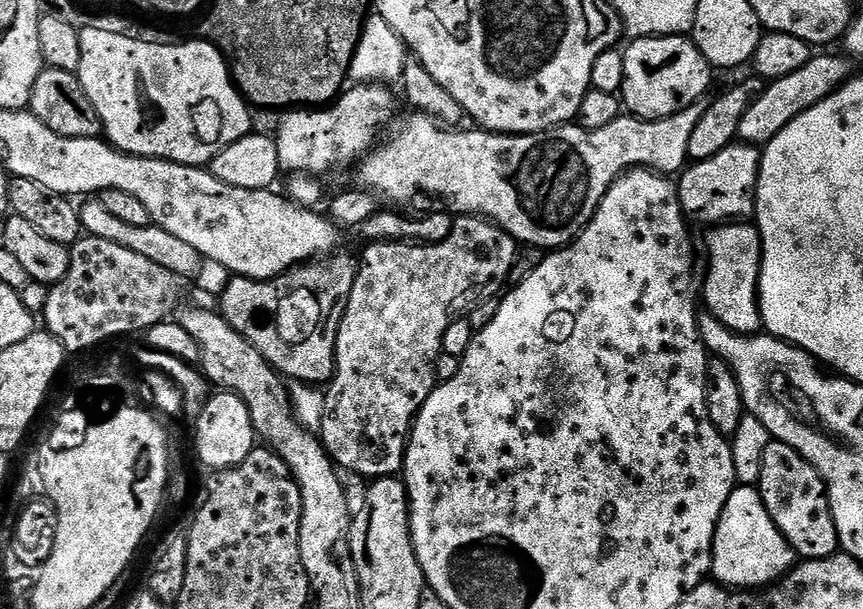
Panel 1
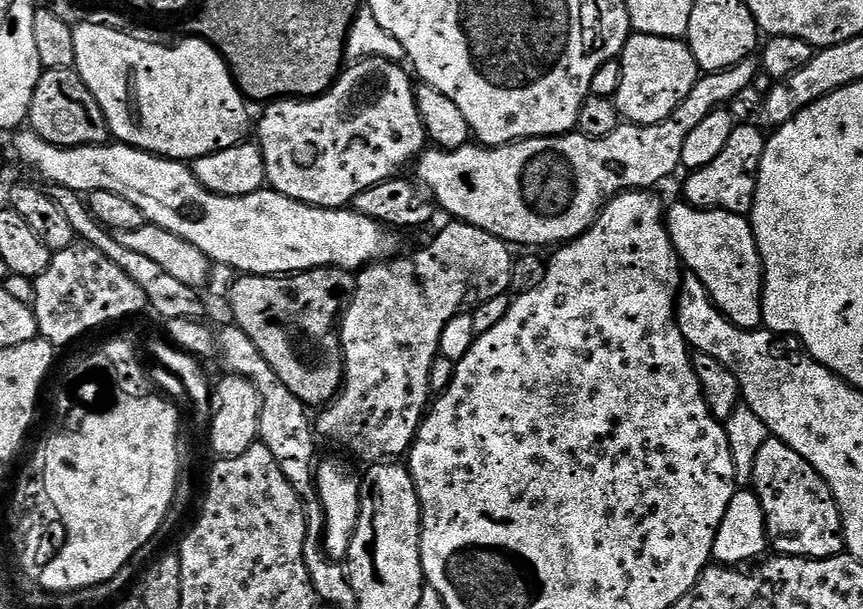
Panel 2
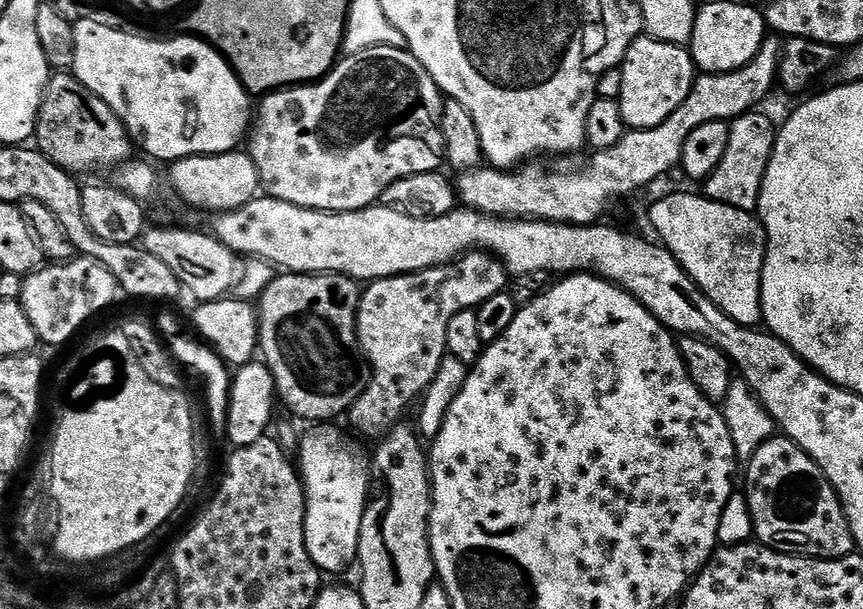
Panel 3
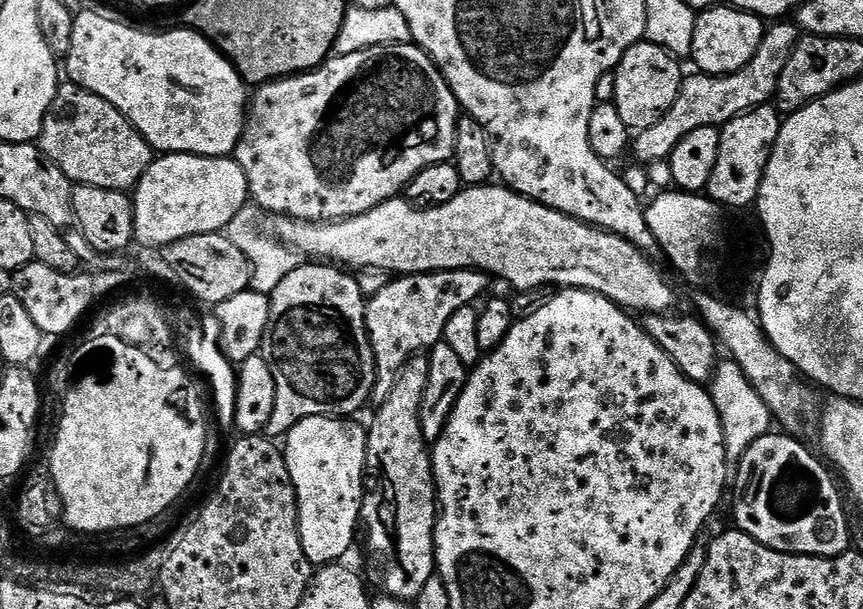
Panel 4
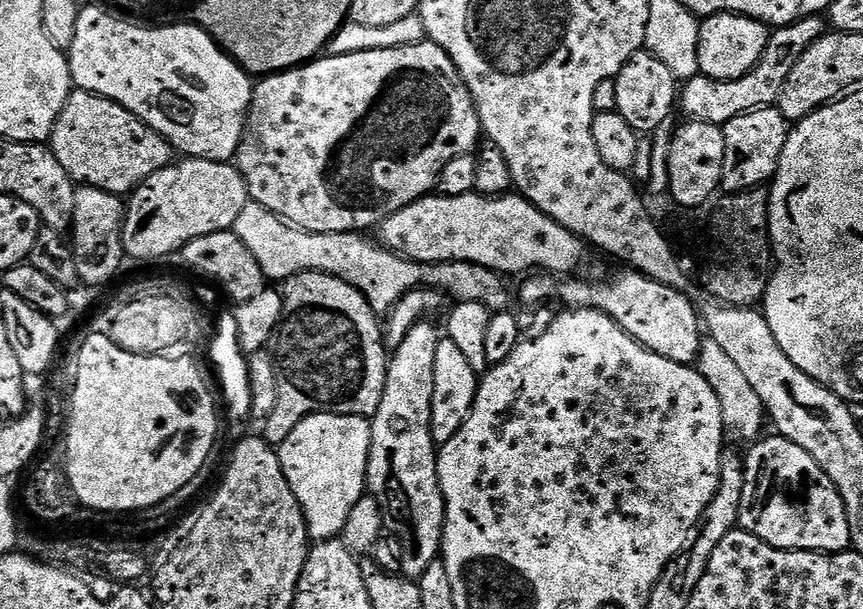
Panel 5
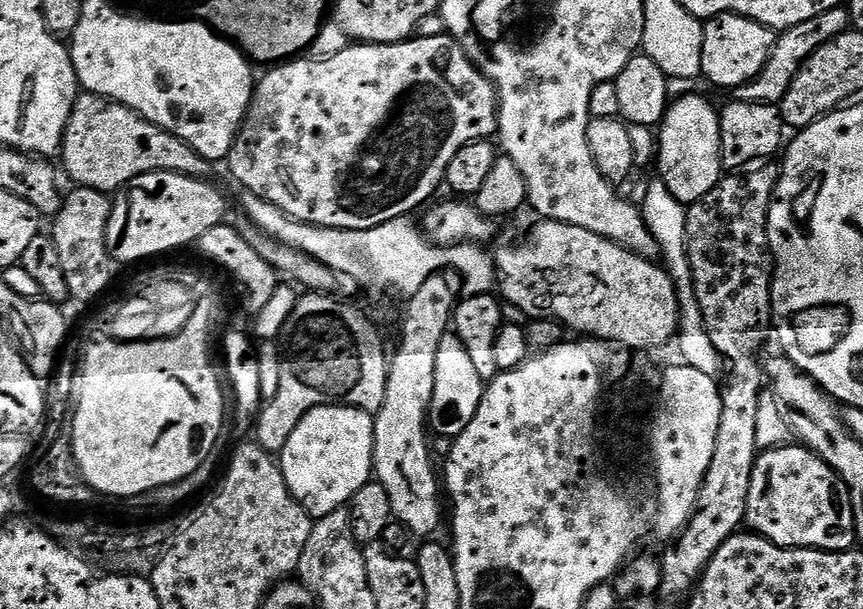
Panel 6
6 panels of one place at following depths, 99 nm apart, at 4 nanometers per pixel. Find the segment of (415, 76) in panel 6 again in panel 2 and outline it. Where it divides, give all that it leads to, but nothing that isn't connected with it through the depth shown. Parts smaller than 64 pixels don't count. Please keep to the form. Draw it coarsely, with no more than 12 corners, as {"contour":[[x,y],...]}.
{"contour":[[349,63],[260,120],[271,191],[348,208],[425,151],[409,69]]}

